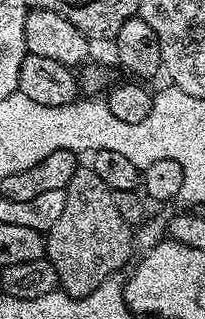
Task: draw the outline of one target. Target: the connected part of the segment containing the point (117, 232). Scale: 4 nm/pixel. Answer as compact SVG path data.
M80 168L66 185L64 213L56 224L45 231L46 258L56 268L58 285L74 298L83 298L107 278L113 278L118 269L136 250L135 231L120 216L112 201L114 191L88 168Z

